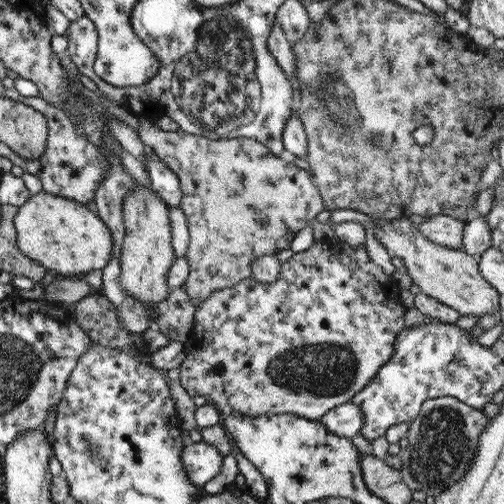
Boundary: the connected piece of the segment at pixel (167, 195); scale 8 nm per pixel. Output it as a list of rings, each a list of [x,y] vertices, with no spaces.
[[[151,147],[144,148],[146,162],[144,167],[150,175],[151,188],[162,198],[162,201],[170,207],[180,207],[182,201],[182,190],[179,188],[178,176],[160,162],[158,154]]]

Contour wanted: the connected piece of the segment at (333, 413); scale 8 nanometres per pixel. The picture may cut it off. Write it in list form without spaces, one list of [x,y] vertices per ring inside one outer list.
[[[348,401],[332,408],[319,420],[333,434],[351,439],[361,434],[360,430],[364,426],[364,413],[360,406]]]

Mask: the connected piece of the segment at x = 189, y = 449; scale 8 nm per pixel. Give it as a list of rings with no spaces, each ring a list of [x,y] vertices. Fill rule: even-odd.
[[[204,441],[185,446],[182,450],[182,464],[186,474],[194,486],[201,488],[220,472],[222,460],[222,454]]]

